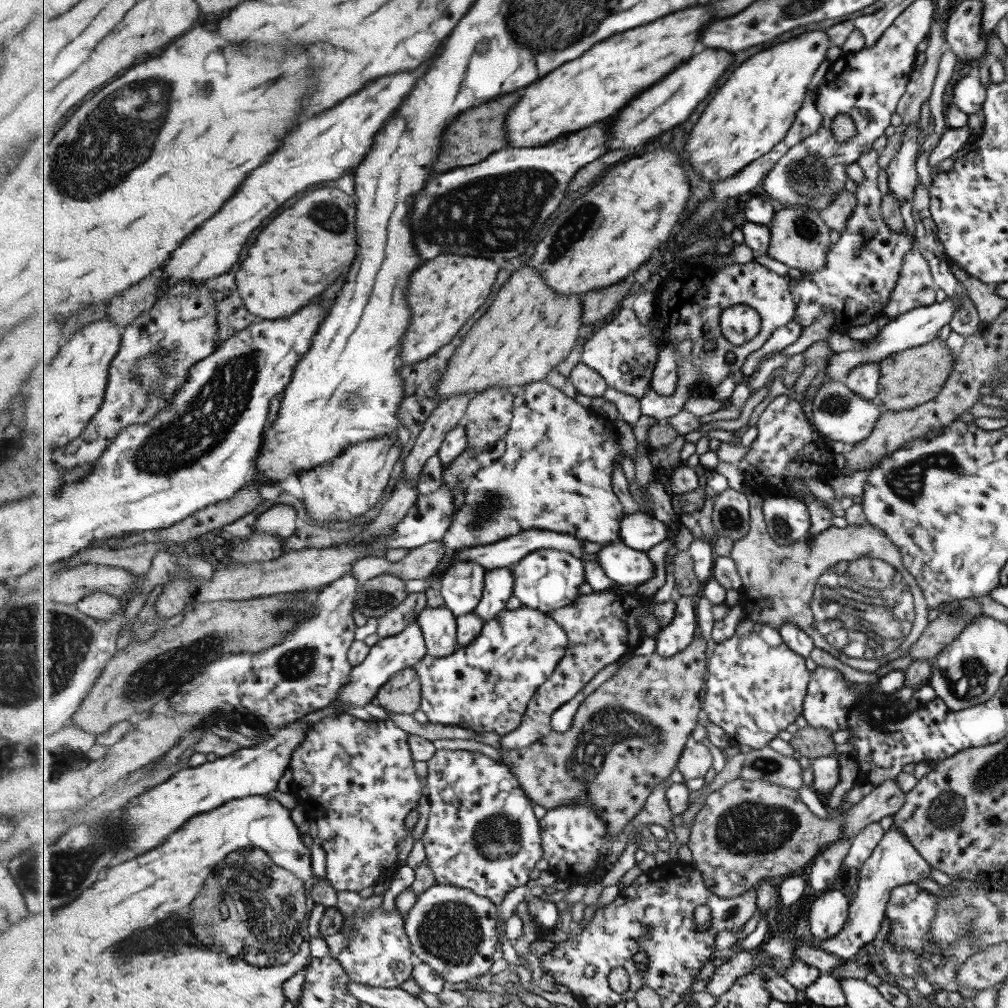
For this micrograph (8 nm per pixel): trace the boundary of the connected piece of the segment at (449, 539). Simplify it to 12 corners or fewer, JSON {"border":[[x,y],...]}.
{"border":[[518,388],[443,544],[619,541],[614,422]]}

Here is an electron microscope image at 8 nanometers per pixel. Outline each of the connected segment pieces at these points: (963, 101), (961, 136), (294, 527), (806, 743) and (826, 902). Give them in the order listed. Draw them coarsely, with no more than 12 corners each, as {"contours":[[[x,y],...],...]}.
{"contours":[[[976,72],[949,89],[952,105],[968,114],[980,113],[986,87]],[[967,126],[949,128],[928,155],[931,176],[937,165],[956,154],[972,138]],[[280,503],[262,510],[253,533],[295,536],[296,508]],[[808,725],[790,743],[809,760],[833,756],[832,732]],[[826,890],[809,908],[816,941],[836,937],[848,920],[848,898]]]}

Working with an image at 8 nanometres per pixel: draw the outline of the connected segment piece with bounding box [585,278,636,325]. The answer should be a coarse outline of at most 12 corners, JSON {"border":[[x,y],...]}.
{"border":[[626,279],[585,299],[585,325],[608,320],[631,295],[635,279]]}

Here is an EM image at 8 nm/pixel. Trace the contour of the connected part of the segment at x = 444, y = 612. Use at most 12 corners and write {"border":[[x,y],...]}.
{"border":[[448,606],[426,608],[418,621],[429,655],[460,648],[458,616]]}

